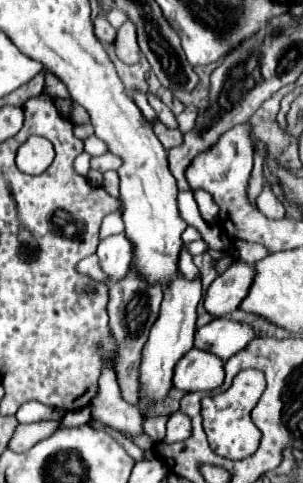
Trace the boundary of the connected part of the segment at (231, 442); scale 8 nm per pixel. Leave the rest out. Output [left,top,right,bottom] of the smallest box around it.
[202,369,266,459]

